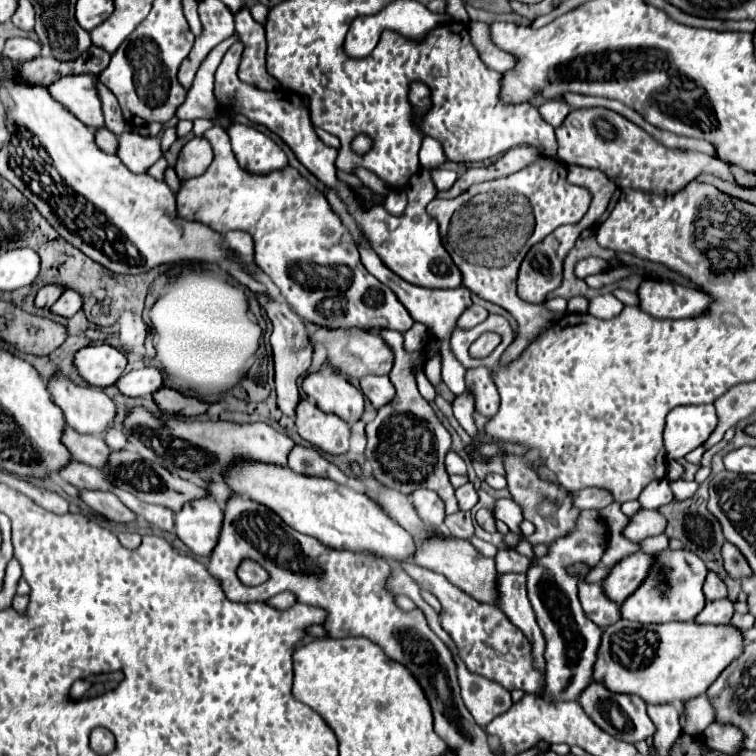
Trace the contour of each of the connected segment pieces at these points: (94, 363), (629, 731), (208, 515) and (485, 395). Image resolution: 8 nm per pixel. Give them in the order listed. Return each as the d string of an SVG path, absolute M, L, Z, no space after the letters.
M90 345L76 353L74 363L80 375L94 387L110 387L114 385L124 373L128 359L122 351L112 345Z
M592 681L576 699L580 703L580 707L586 711L586 715L606 733L610 733L612 737L626 741L626 743L636 743L642 741L646 737L650 737L654 733L654 725L646 713L646 703L636 697L636 695L622 695L622 693L612 693L610 689L606 689L604 683L600 681Z
M210 497L190 501L174 515L176 535L192 553L208 557L220 535L220 519L222 507Z
M482 367L468 369L466 371L466 387L476 397L476 411L486 417L494 417L498 411L498 405L496 405L496 385L492 379L492 371L482 369Z

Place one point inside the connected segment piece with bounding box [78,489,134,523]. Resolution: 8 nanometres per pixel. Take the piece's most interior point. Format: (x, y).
(105, 502)

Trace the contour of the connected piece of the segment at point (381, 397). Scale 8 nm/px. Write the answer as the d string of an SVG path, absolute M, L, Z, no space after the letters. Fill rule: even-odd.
M368 375L360 381L362 393L370 399L370 403L378 409L382 405L386 405L388 401L392 401L394 397L394 385L390 383L390 379L386 375L378 377L378 375Z

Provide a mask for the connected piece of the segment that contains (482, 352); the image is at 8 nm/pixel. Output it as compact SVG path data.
M492 332L483 333L478 339L472 343L469 353L473 358L484 358L493 352L499 345L501 337Z

